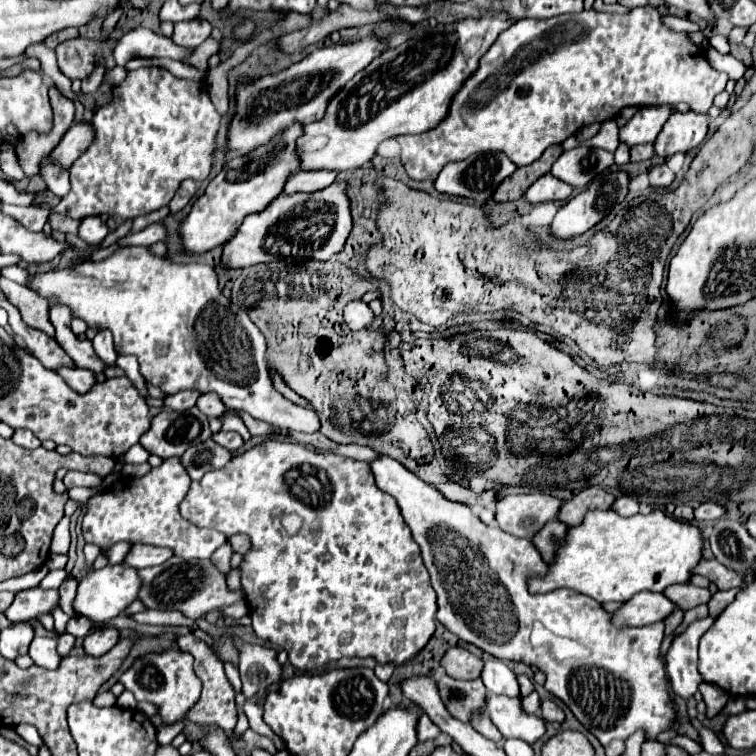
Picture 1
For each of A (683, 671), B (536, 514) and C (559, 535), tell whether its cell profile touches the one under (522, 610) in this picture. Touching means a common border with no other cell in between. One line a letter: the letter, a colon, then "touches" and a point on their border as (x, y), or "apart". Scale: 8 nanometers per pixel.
A: touches (668, 675)
B: touches (513, 534)
C: touches (539, 551)

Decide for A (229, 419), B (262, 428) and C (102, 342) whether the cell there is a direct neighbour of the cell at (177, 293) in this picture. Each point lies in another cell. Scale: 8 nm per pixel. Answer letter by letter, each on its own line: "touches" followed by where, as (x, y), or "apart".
A: touches (232, 408)
B: touches (257, 418)
C: touches (112, 336)

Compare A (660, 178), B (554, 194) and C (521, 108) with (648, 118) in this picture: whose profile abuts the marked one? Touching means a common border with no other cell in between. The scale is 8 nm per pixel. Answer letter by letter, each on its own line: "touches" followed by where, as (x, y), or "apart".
A: apart
B: apart
C: touches (654, 104)

